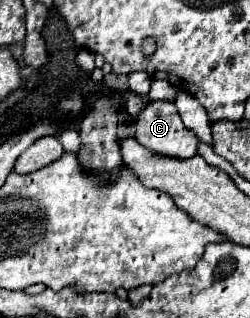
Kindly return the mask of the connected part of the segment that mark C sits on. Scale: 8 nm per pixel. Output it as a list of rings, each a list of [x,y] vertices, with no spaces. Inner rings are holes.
[[[151,101],[135,125],[135,139],[145,149],[173,159],[191,159],[197,153],[197,137],[183,125],[173,103]]]

